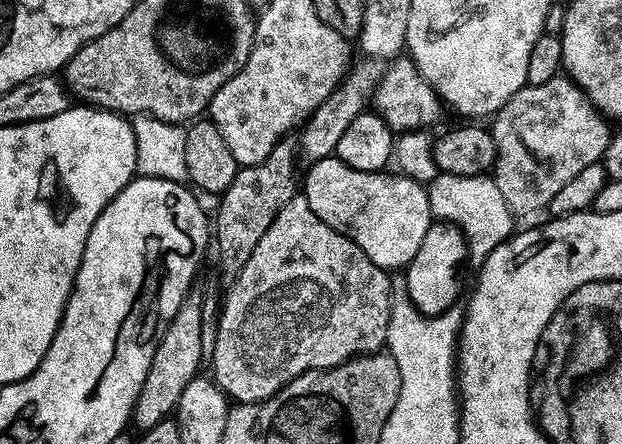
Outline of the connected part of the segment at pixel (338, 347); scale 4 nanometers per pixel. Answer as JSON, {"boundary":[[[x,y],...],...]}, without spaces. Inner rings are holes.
{"boundary":[[[296,194],[276,214],[272,226],[264,230],[264,238],[256,242],[256,250],[252,250],[252,258],[240,270],[240,278],[236,278],[234,284],[229,285],[230,292],[220,304],[218,314],[218,333],[216,334],[215,356],[212,363],[212,379],[231,401],[239,404],[259,404],[261,400],[267,400],[269,396],[275,396],[280,389],[290,380],[296,379],[300,374],[313,372],[315,368],[334,368],[343,364],[346,360],[353,360],[356,356],[368,356],[372,352],[381,352],[386,348],[386,335],[388,334],[388,322],[390,321],[391,301],[391,277],[387,269],[376,266],[356,242],[349,240],[344,234],[332,230],[316,214],[312,214],[312,206],[308,206],[305,195]]]}

